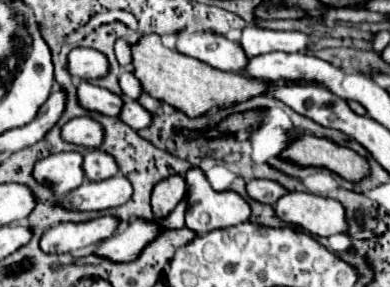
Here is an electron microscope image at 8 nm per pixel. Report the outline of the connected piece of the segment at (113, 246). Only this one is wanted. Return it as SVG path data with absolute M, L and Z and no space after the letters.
M183 199L171 211L169 217L155 219L155 223L149 223L143 219L131 219L131 223L127 223L127 227L119 227L119 231L111 239L103 241L93 253L99 257L107 257L111 261L117 261L117 263L131 261L131 259L135 259L135 255L139 255L139 251L143 251L143 247L147 243L151 243L151 239L155 239L155 235L161 229L185 227L185 223L183 223L185 207L187 207L187 201Z

